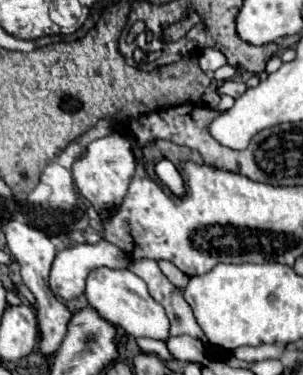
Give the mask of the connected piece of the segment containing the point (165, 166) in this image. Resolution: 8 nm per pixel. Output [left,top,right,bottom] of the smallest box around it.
[154,158,186,196]

